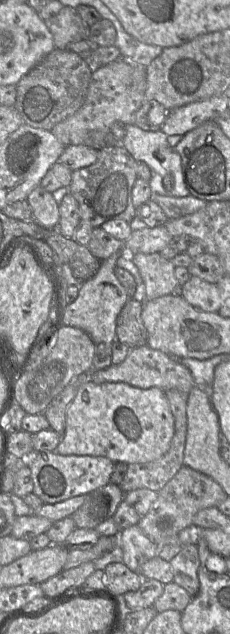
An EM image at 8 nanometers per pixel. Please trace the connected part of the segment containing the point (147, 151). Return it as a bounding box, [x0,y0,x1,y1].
[121,125,190,197]

